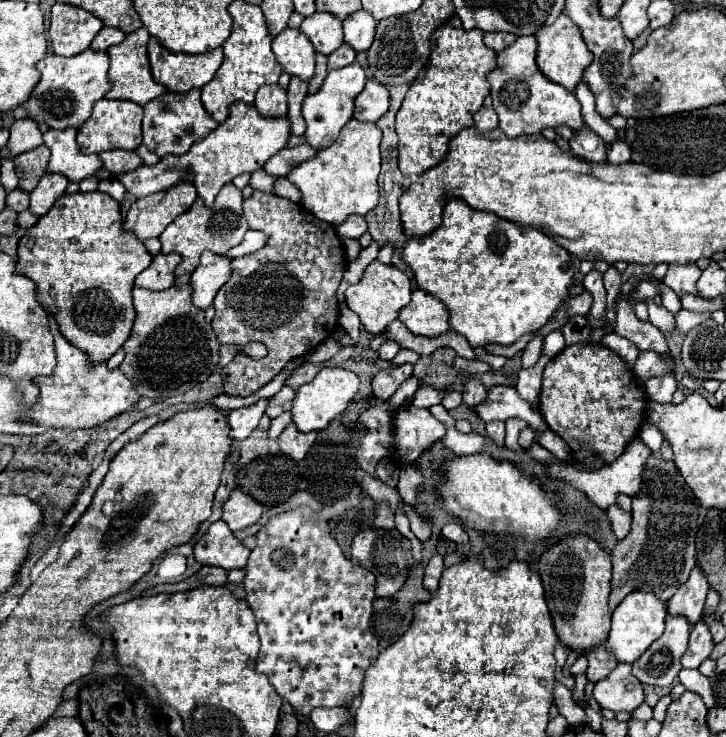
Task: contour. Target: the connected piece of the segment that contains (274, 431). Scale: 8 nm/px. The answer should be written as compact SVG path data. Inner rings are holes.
M283 412L281 416L273 418L273 420L271 420L271 428L269 428L269 438L275 440L289 422L291 422L291 412Z

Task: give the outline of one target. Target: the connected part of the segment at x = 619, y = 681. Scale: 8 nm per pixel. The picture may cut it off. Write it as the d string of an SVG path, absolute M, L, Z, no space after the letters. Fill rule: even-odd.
M619 664L605 680L595 684L593 698L611 712L633 712L643 702L643 686L631 674L629 664Z

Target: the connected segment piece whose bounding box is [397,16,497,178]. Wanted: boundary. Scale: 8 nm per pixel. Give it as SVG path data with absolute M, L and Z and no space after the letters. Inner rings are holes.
M451 16L445 24L431 34L431 54L423 74L409 86L403 104L397 112L397 136L399 136L399 170L405 176L419 176L425 170L439 164L447 154L449 140L463 128L473 126L473 114L483 106L483 98L489 94L489 84L485 80L487 72L495 68L495 52L485 46L481 30L463 30L459 16Z

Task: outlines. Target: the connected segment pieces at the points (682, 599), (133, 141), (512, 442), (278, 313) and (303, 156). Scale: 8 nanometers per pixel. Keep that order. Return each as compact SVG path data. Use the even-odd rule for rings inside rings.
M699 566L693 568L689 580L685 586L679 588L679 592L669 600L669 612L683 614L691 624L695 624L703 614L703 604L709 592L709 582L705 572L701 572Z
M103 98L93 106L91 118L79 128L77 144L83 154L99 154L105 150L135 150L141 144L141 118L143 108L135 102Z
M509 418L505 424L507 424L505 444L507 444L509 448L513 448L513 450L521 450L521 448L517 446L517 438L519 438L519 432L527 426L527 422L525 422L525 420L519 420L519 418Z
M255 190L249 198L243 200L243 212L249 222L249 228L263 232L267 236L267 244L253 254L231 260L233 272L215 296L215 318L211 326L221 346L243 348L249 342L261 342L267 346L265 358L257 360L243 352L237 352L235 358L221 370L225 394L247 398L261 390L265 384L269 384L289 360L313 352L319 346L319 330L321 342L333 336L339 318L337 288L345 272L345 248L333 224L325 224L315 216L309 216L309 212L305 212L293 200Z
M301 144L297 148L283 148L273 158L269 158L263 166L263 170L271 176L287 176L287 172L297 166L299 162L305 162L317 154L315 148L307 148L307 144Z

